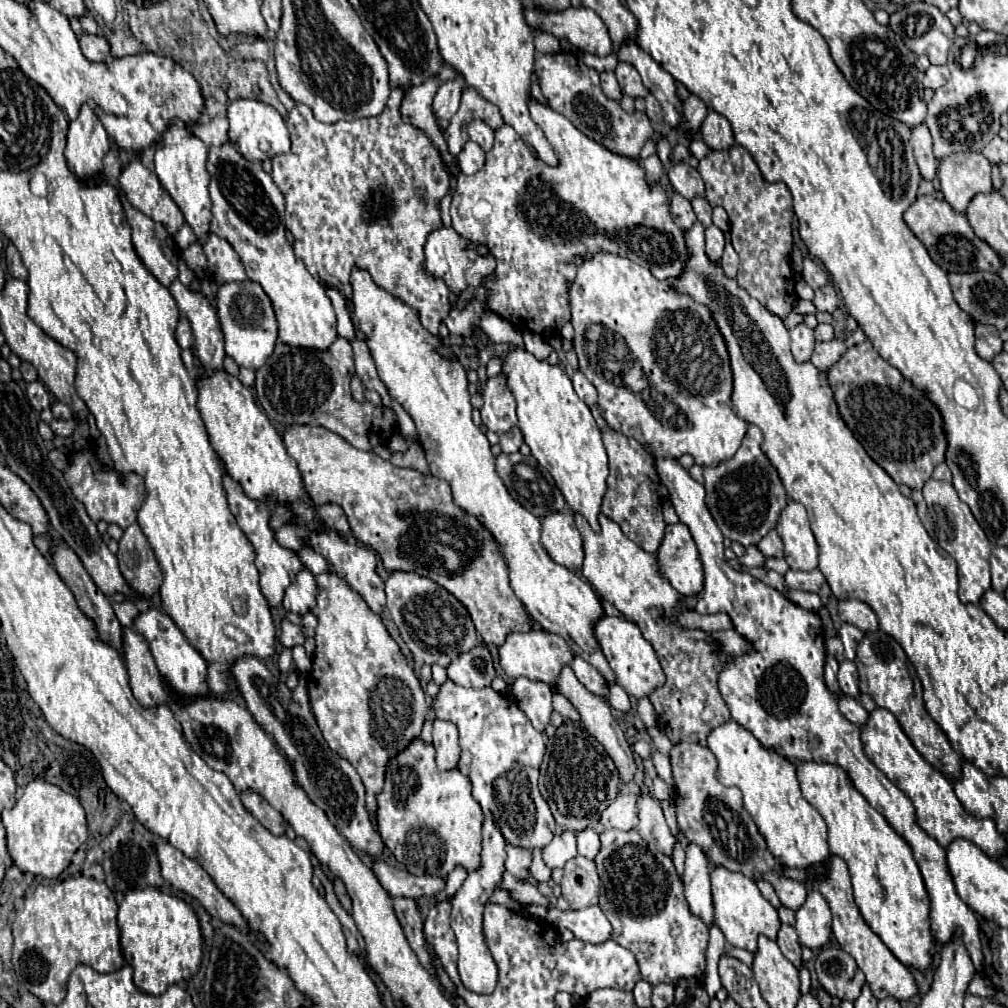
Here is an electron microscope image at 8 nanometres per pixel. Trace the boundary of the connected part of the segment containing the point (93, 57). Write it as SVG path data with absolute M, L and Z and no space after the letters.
M83 34L83 38L79 40L81 44L81 52L89 62L105 62L111 54L111 46L103 36L89 36Z

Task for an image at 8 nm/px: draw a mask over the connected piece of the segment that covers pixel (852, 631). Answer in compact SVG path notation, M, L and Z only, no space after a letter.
M843 624L843 626L841 626L839 638L843 640L847 660L853 660L853 658L855 658L855 648L857 648L857 644L861 642L863 636L865 636L865 632L861 632L861 630L859 630L857 626L853 626L853 624Z

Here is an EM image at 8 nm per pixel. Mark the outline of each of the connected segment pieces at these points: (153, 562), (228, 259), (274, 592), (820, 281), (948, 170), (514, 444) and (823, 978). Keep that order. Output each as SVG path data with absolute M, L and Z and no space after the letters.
M131 524L125 530L123 538L119 540L117 558L123 576L129 580L137 596L149 598L159 592L163 574L139 524Z
M209 234L207 242L203 242L203 252L207 256L209 272L219 286L225 282L245 282L245 270L227 240Z
M227 474L223 476L223 486L225 486L227 498L229 498L229 508L231 508L233 516L237 518L239 528L243 530L243 534L249 538L249 542L255 548L255 566L257 566L259 576L261 576L261 582L259 582L261 584L261 592L267 598L269 606L281 606L283 592L291 584L291 580L295 578L295 574L301 570L301 562L297 560L295 552L285 550L285 548L281 548L275 542L275 534L269 528L269 516L275 510L275 504L269 502L269 500L267 502L259 502L259 500L247 498L245 492L243 492L243 488L231 476L227 476Z
M807 256L805 258L805 262L803 262L803 278L805 278L805 282L815 290L815 288L821 288L821 286L825 286L829 280L827 280L827 272L825 272L825 268L819 264L819 262L815 262L811 256Z
M955 152L939 160L937 178L945 200L965 212L969 200L979 192L991 192L991 164L981 152Z
M515 426L515 428L511 428L509 432L505 432L505 434L501 434L501 448L503 448L503 452L505 454L511 454L511 452L519 452L519 446L523 444L523 434L521 434L521 430Z
M823 948L815 958L815 972L821 988L839 1000L855 1002L865 986L865 974L841 948Z

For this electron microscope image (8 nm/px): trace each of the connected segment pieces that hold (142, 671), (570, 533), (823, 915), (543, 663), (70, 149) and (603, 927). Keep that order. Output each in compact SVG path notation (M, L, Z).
M131 626L123 628L123 662L129 674L129 686L139 704L167 704L155 658L147 640Z
M571 510L553 512L541 520L541 544L557 564L569 570L581 568L583 540Z
M809 890L805 904L795 912L797 936L799 944L811 950L827 944L831 936L831 910L827 900L817 890Z
M531 630L527 634L509 634L505 644L499 648L499 664L509 678L529 678L533 682L545 682L549 688L557 686L561 668L571 666L573 650L569 648L567 640L559 634L545 632L545 630Z
M83 104L79 116L69 122L65 158L77 178L99 176L103 154L109 152L111 140L97 114Z
M589 906L585 910L557 910L549 908L547 924L555 930L571 930L577 940L599 944L611 938L611 924L599 906Z

